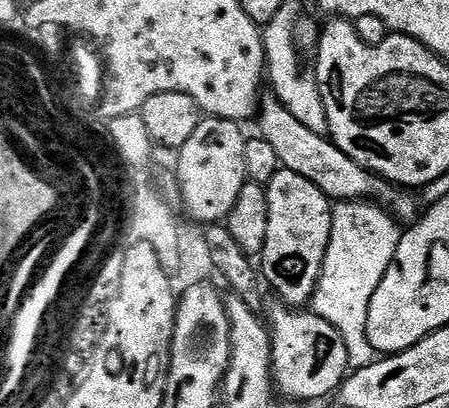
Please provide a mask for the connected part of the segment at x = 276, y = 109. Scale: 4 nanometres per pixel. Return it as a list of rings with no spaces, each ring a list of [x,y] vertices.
[[[265,95],[259,101],[259,122],[261,121],[260,136],[271,143],[275,155],[279,155],[279,163],[287,171],[295,171],[295,175],[303,175],[303,179],[311,179],[323,195],[327,195],[334,203],[342,201],[370,200],[386,209],[401,223],[412,223],[419,216],[417,201],[412,197],[412,192],[398,187],[384,177],[378,177],[363,168],[355,159],[351,159],[333,144],[326,134],[307,131],[291,111],[287,111],[284,101],[278,97]]]

